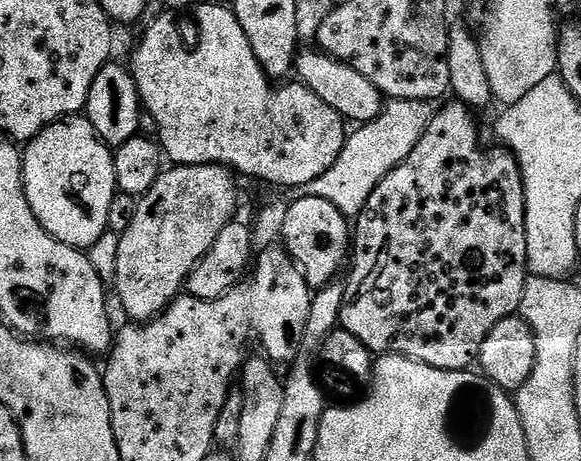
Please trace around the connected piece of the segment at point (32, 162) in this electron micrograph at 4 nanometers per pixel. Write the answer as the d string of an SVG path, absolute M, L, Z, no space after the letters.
M77 114L43 128L33 140L27 141L22 155L24 189L30 210L34 210L34 218L38 218L40 225L58 242L66 242L66 246L81 250L92 248L94 242L108 231L110 202L114 202L118 191L113 149L100 139L87 115Z

